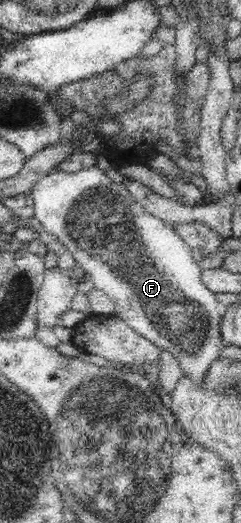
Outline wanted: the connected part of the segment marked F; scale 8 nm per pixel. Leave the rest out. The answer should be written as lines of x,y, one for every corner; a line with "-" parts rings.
98,166
82,168
80,171
66,172
62,170
54,170
50,172
46,177
43,177
34,185
34,189
28,192
34,199
34,217
42,224
43,229
48,231
57,237
60,243
64,245
70,253
72,253
76,265
83,267
85,273
90,275
90,281
88,285
94,286
100,291
104,291
108,295
109,299
113,303
114,315
121,320
124,320
136,333
144,336
144,338
154,342
161,350
168,350
174,357
177,358
180,368
183,373
190,376
194,380
194,384
199,386
204,379
205,373
208,368
216,361
222,359
220,352
225,349
224,342
222,341
222,334
220,331
221,317
223,316
224,308
216,300
216,294
208,288
206,284
202,282
202,268
194,260
192,256
192,250
190,246
186,245
186,242
182,240
178,232
174,230
173,225
167,224
165,221
158,219
158,216
152,215
147,212
145,208
138,204
130,194
130,190
124,185
124,183
115,183
112,179
108,178
108,175
104,170
98,168

